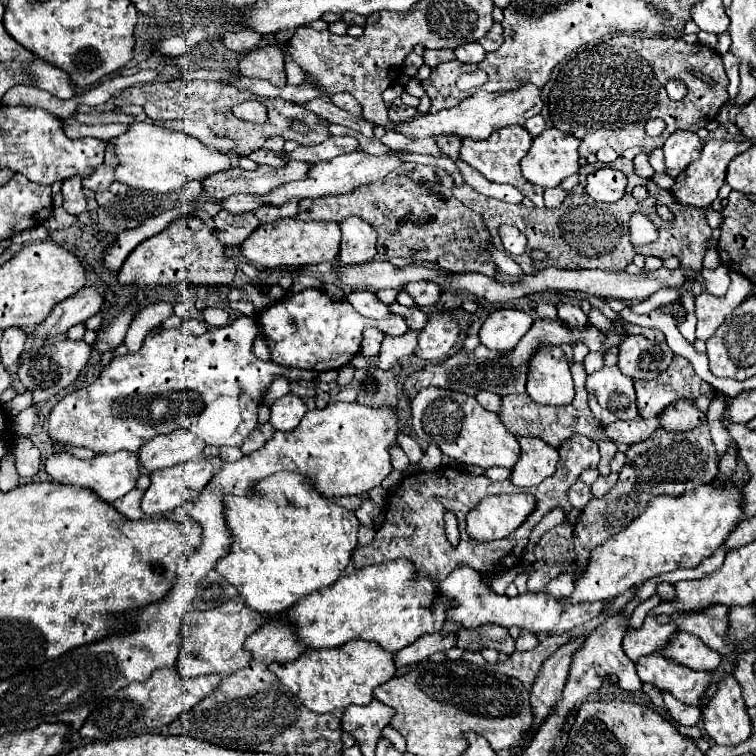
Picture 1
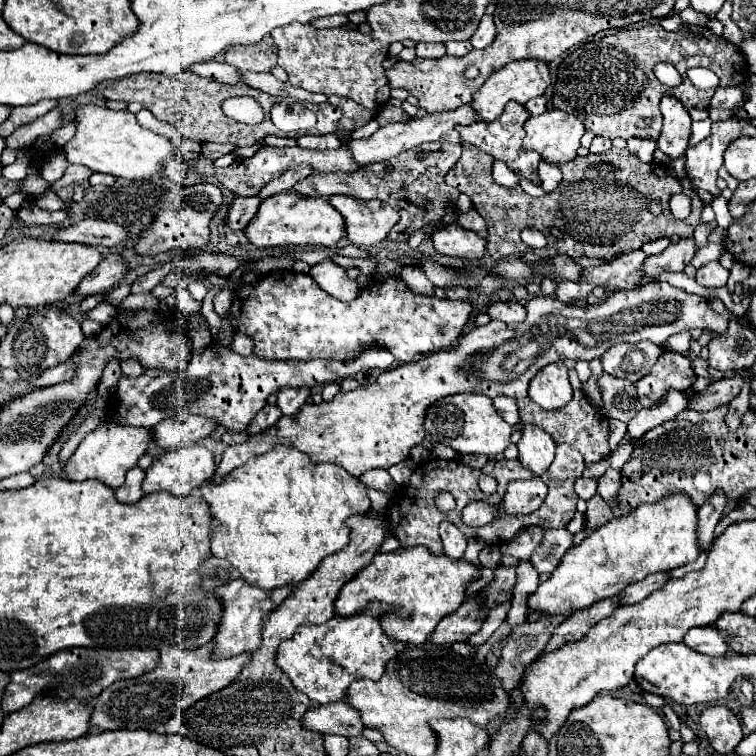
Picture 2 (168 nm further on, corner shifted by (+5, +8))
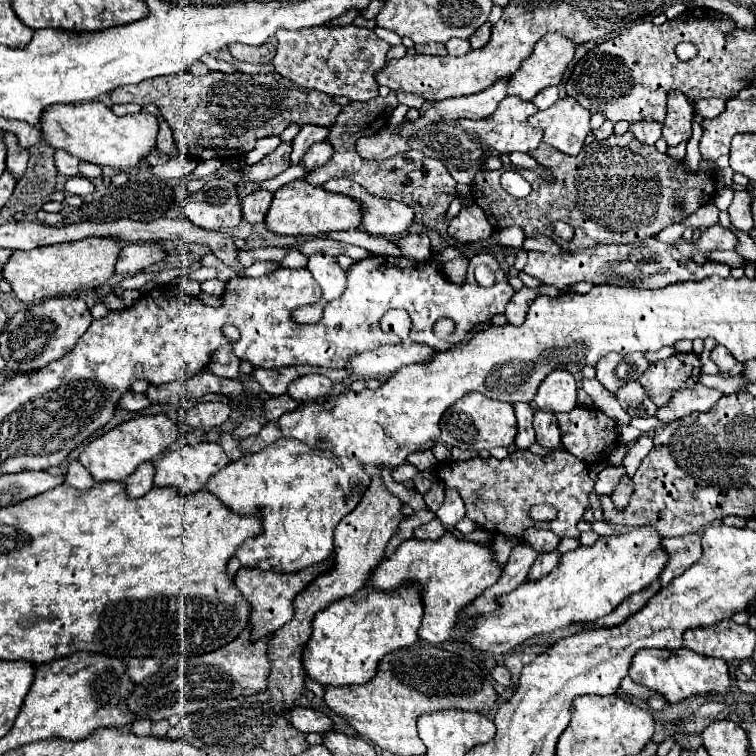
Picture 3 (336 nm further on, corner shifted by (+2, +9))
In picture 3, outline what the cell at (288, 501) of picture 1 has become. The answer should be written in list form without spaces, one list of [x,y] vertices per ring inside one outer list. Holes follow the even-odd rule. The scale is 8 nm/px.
[[[280,438],[266,450],[246,454],[214,474],[208,480],[208,490],[236,514],[252,516],[258,508],[268,510],[268,514],[262,514],[262,536],[246,540],[236,554],[242,566],[298,572],[324,562],[332,554],[334,528],[358,506],[368,484],[370,476],[356,460],[338,458],[332,452],[310,448],[294,438]]]

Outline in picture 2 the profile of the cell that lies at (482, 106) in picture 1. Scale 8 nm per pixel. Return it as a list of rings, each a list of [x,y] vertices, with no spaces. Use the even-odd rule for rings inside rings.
[[[535,59],[513,61],[513,63],[507,63],[503,69],[495,71],[479,87],[479,91],[475,91],[475,97],[469,105],[473,107],[473,111],[477,115],[477,121],[495,121],[501,115],[507,101],[513,99],[519,105],[525,105],[529,99],[535,99],[535,97],[543,95],[545,89],[549,87],[549,83],[551,83],[551,77],[549,77],[549,69],[547,69],[545,61],[535,61]]]

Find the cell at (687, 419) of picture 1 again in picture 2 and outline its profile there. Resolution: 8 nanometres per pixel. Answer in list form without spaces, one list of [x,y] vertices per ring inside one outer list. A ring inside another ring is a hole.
[[[735,377],[735,379],[719,379],[715,383],[711,383],[707,387],[707,391],[695,393],[691,397],[691,405],[687,405],[687,409],[705,413],[705,411],[711,411],[715,407],[727,405],[733,397],[737,397],[739,389],[741,389],[741,379],[739,377]]]

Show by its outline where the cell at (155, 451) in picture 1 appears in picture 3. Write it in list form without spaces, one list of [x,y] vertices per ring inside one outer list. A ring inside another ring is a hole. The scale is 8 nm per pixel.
[[[200,402],[186,412],[186,424],[190,428],[216,428],[230,418],[232,408],[222,402]]]

